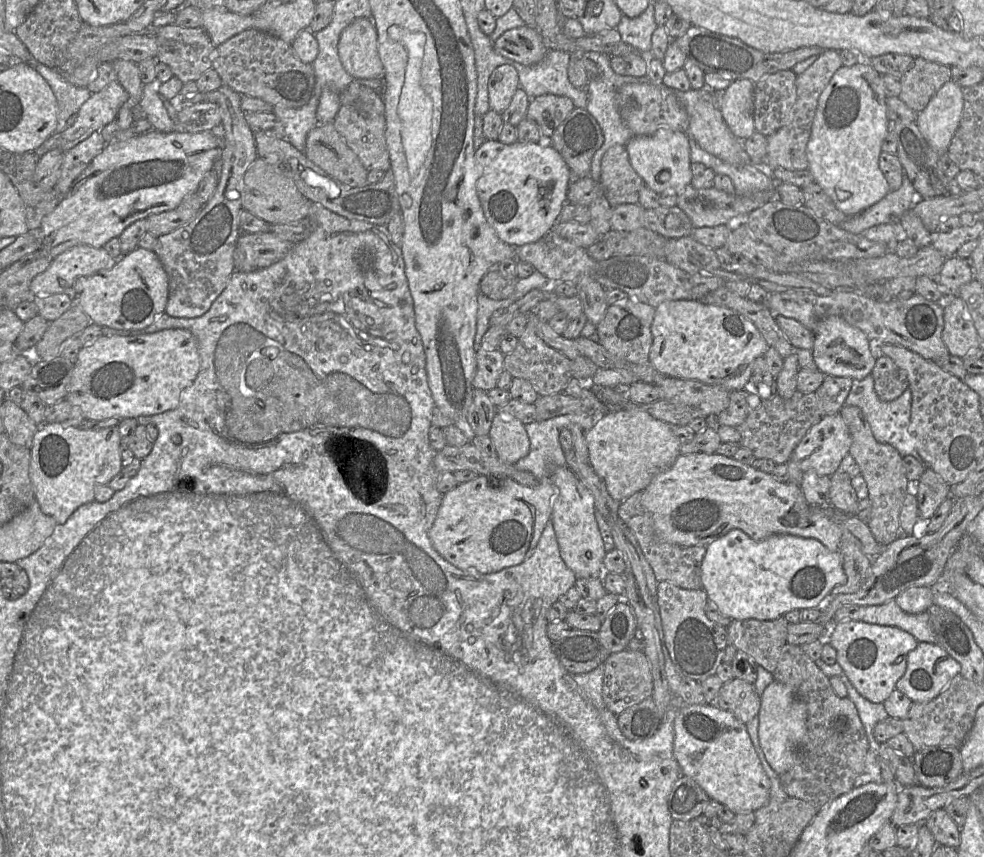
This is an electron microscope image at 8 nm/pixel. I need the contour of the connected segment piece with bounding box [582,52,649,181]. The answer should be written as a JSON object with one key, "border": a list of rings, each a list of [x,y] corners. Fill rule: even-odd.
{"border":[[[584,53],[582,55],[582,60],[588,74],[588,103],[585,109],[598,122],[604,138],[602,146],[594,154],[591,163],[590,176],[595,181],[599,181],[601,175],[601,160],[605,152],[614,145],[624,146],[634,136],[630,129],[625,125],[618,112],[617,91],[623,85],[632,83],[647,83],[649,80],[646,76],[633,77],[616,74],[610,66],[610,57],[603,53]]]}

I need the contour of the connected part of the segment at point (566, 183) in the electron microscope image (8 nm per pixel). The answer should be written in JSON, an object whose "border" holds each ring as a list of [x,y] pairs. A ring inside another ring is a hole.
{"border":[[[486,140],[475,150],[475,159],[478,164],[476,191],[479,202],[488,224],[501,241],[510,246],[522,246],[538,241],[550,231],[563,205],[568,202],[571,174],[567,163],[555,148],[539,143],[517,141],[504,144],[499,140]]]}

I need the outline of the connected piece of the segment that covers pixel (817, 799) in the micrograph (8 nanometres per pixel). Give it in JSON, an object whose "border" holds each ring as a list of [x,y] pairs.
{"border":[[[785,644],[775,671],[774,680],[786,685],[807,707],[805,742],[797,749],[794,765],[780,776],[783,789],[790,798],[809,802],[817,810],[854,788],[854,781],[864,768],[869,742],[854,703],[839,697],[829,678],[802,650]]]}

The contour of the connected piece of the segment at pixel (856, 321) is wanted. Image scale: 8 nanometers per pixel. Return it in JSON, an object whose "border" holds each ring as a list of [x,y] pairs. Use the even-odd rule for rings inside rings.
{"border":[[[798,289],[769,294],[762,304],[773,316],[794,319],[812,332],[821,318],[839,316],[860,329],[874,343],[899,345],[935,363],[949,354],[942,341],[943,308],[918,294],[907,300],[882,301],[865,293],[838,292],[830,296],[820,296],[809,289]]]}

